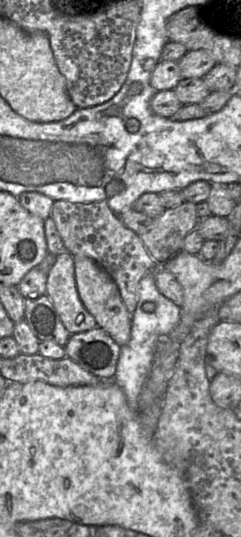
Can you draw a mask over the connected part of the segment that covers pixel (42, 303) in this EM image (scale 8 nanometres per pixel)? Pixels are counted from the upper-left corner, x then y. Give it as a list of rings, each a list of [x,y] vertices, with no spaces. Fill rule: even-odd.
[[[46,294],[24,299],[24,320],[39,341],[51,340],[64,347],[71,336]]]

